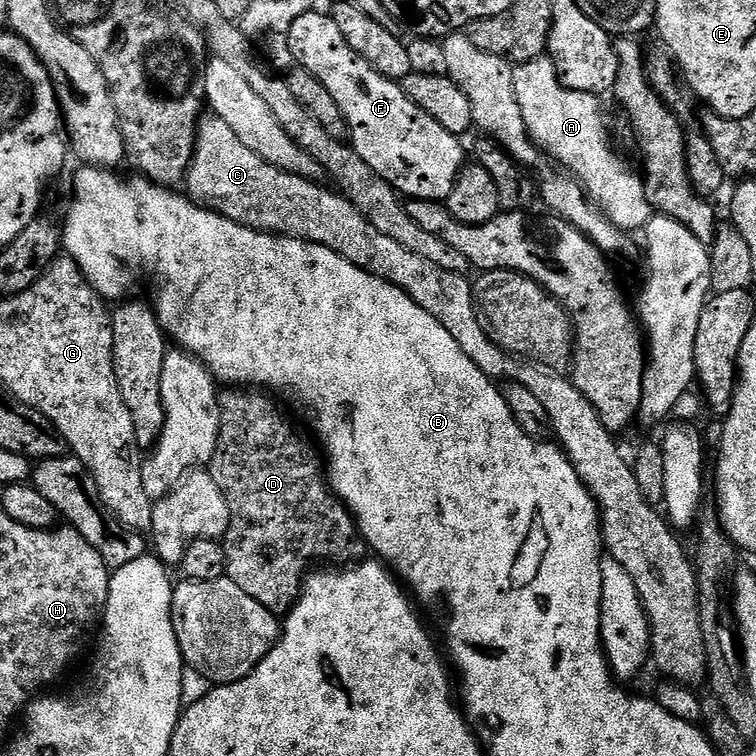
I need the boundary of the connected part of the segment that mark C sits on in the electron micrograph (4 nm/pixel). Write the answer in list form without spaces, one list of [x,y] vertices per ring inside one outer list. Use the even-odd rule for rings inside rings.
[[[215,116],[208,118],[199,121],[194,155],[184,176],[184,183],[186,182],[188,188],[186,192],[191,199],[211,211],[223,213],[224,216],[248,228],[296,236],[314,244],[325,244],[327,248],[332,248],[351,264],[366,268],[372,275],[383,278],[387,289],[397,288],[407,294],[413,302],[412,309],[415,312],[425,312],[430,318],[431,316],[436,318],[438,320],[436,322],[454,337],[459,348],[487,374],[489,379],[493,379],[496,372],[504,372],[508,364],[515,364],[518,358],[505,353],[504,349],[492,340],[484,322],[480,319],[470,280],[468,282],[464,276],[459,276],[457,273],[442,273],[396,241],[378,238],[365,217],[344,195],[337,191],[334,193],[296,174],[280,170],[281,167],[267,162],[244,146],[226,122]]]

